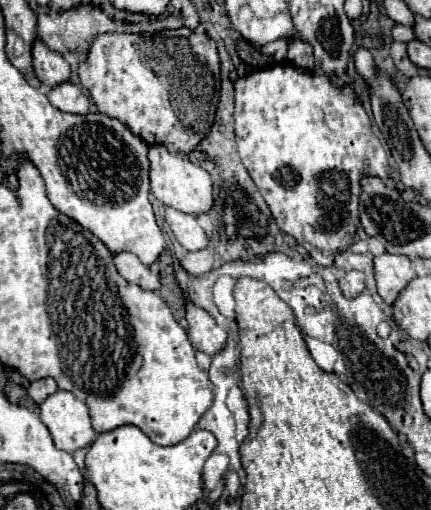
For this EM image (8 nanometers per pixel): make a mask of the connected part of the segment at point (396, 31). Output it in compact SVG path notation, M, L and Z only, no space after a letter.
M397 24L393 28L393 40L397 40L397 42L413 42L415 40L415 32L413 32L413 28Z

